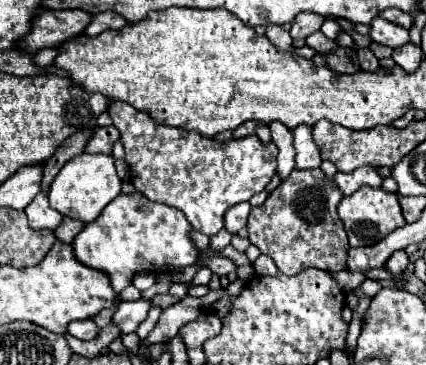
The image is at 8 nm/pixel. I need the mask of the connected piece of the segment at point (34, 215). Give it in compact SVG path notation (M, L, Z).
M38 192L34 196L34 200L26 206L26 216L28 216L28 222L32 228L36 230L42 230L42 228L48 228L48 230L56 230L58 224L62 222L62 216L60 212L52 210L50 204L48 204L48 196L44 192Z

